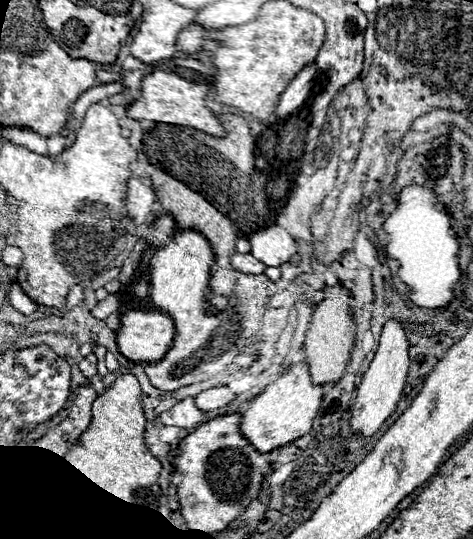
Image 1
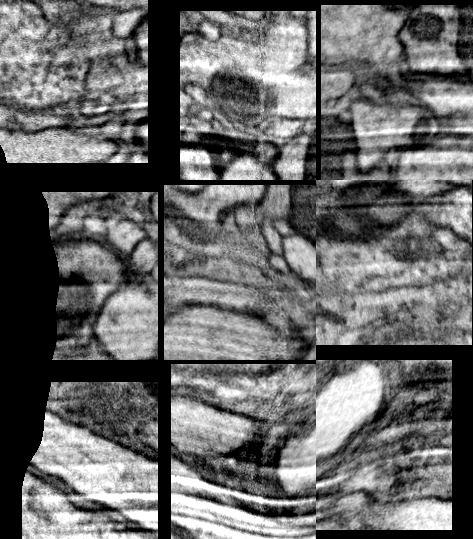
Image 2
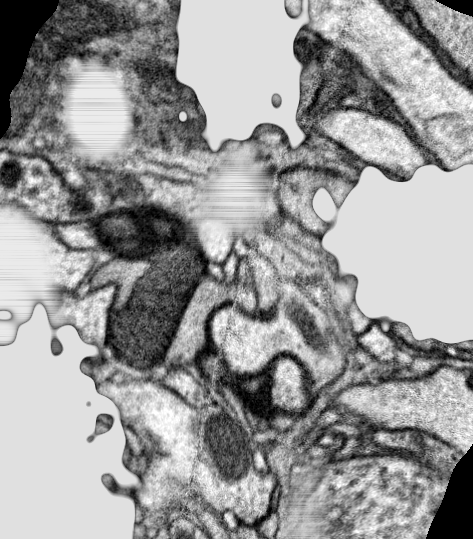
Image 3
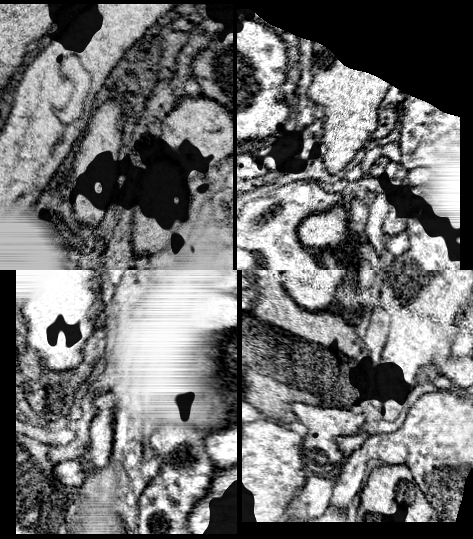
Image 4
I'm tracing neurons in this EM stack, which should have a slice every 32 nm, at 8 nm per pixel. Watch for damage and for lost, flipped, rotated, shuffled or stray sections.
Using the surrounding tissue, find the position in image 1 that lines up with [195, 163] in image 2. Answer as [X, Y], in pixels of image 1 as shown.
[138, 335]

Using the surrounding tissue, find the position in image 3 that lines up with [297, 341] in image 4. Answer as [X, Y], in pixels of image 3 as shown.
[183, 299]

